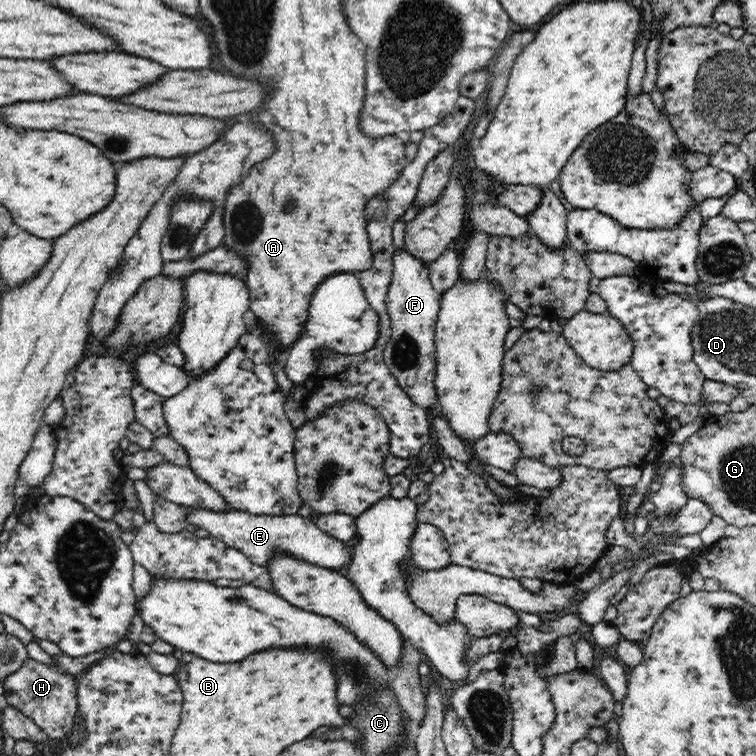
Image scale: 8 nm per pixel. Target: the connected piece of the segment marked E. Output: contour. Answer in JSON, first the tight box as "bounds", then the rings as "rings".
{"bounds":[187,508,351,571],"rings":[[[192,508],[187,521],[192,529],[208,530],[210,536],[222,541],[228,548],[240,551],[257,566],[265,566],[274,554],[280,554],[280,552],[291,554],[316,566],[344,571],[350,559],[351,548],[347,548],[344,541],[324,533],[316,526],[316,523],[298,514],[270,516],[253,515],[244,511],[216,513],[206,509]]]}

